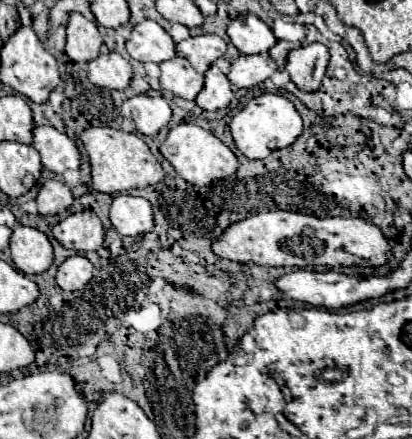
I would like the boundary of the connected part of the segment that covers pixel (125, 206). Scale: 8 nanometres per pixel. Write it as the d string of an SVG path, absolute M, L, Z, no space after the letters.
M119 194L111 202L109 220L123 236L137 236L153 230L153 210L145 198Z

